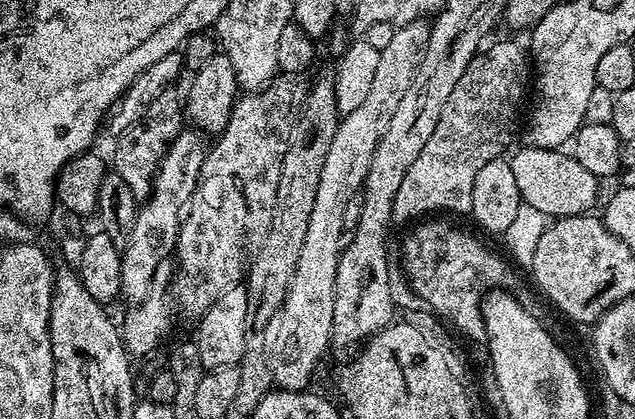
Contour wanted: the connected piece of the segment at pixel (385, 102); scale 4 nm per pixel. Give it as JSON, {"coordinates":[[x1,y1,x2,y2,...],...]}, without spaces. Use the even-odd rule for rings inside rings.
{"coordinates":[[422,19,396,26,390,32,393,34,389,42,379,49,379,63,375,67,375,75,371,75,371,91,367,91,363,103,359,103,355,111,340,118,320,172,319,189,311,219,307,222,307,235,299,252,299,261,291,275,286,297,266,327,267,363,270,364,273,384,278,389,308,390,309,380,325,348,330,348,335,311,335,275,343,248,341,235,346,232,343,215,351,196,362,192,375,147,379,147,383,131,387,131,407,87,411,87,411,79,415,79,415,71,427,47,429,27,430,22]]}

